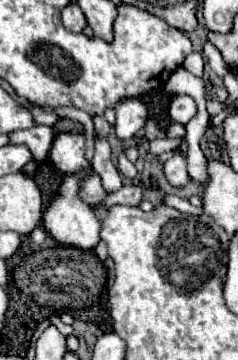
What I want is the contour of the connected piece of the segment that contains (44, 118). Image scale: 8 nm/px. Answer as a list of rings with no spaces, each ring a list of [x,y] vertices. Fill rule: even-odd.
[[[31,108],[31,112],[33,112],[33,116],[35,116],[37,124],[47,124],[47,126],[53,126],[53,124],[59,120],[59,116],[49,114],[49,112],[43,112],[41,108]]]

